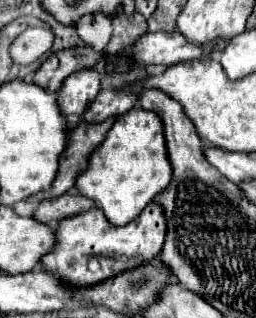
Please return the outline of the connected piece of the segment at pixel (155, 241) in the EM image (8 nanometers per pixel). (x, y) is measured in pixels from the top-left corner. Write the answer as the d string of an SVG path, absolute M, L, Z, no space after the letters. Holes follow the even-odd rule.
M152 202L130 224L114 226L106 220L104 212L94 206L86 212L62 220L56 226L56 238L56 248L42 258L42 264L62 276L62 280L70 280L70 284L90 286L160 256L162 244L166 240L166 216L162 216L162 206ZM74 274L80 274L82 282L76 282Z

